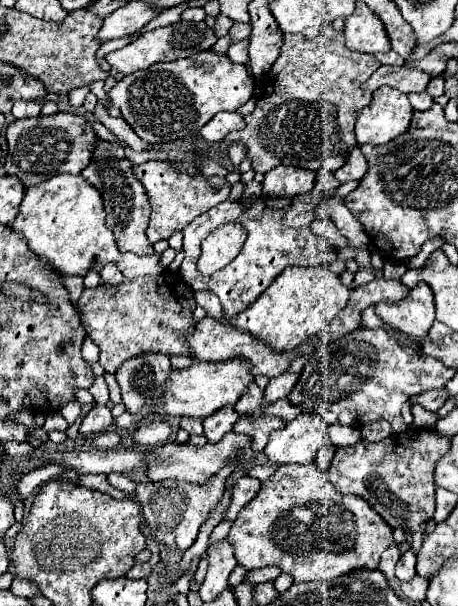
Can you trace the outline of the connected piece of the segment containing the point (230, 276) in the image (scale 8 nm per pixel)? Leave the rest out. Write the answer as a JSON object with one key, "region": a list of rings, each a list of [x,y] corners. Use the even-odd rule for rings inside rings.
{"region":[[[326,191],[318,199],[308,199],[308,195],[298,195],[298,197],[288,197],[288,199],[260,197],[248,207],[242,203],[232,203],[232,201],[224,201],[212,207],[210,211],[196,217],[186,229],[182,230],[182,251],[184,253],[184,261],[180,265],[182,279],[192,287],[192,291],[208,289],[214,295],[218,295],[224,313],[234,317],[242,313],[244,309],[248,309],[262,295],[262,291],[272,285],[272,281],[284,271],[284,267],[288,265],[304,265],[304,267],[330,265],[336,259],[332,243],[316,235],[310,229],[310,221],[316,219],[316,209],[322,205],[322,201],[328,195],[332,195],[332,191]],[[226,223],[242,223],[242,227],[248,231],[248,239],[244,241],[240,255],[230,265],[206,277],[196,269],[200,245],[214,231],[214,227],[220,227]]]}

